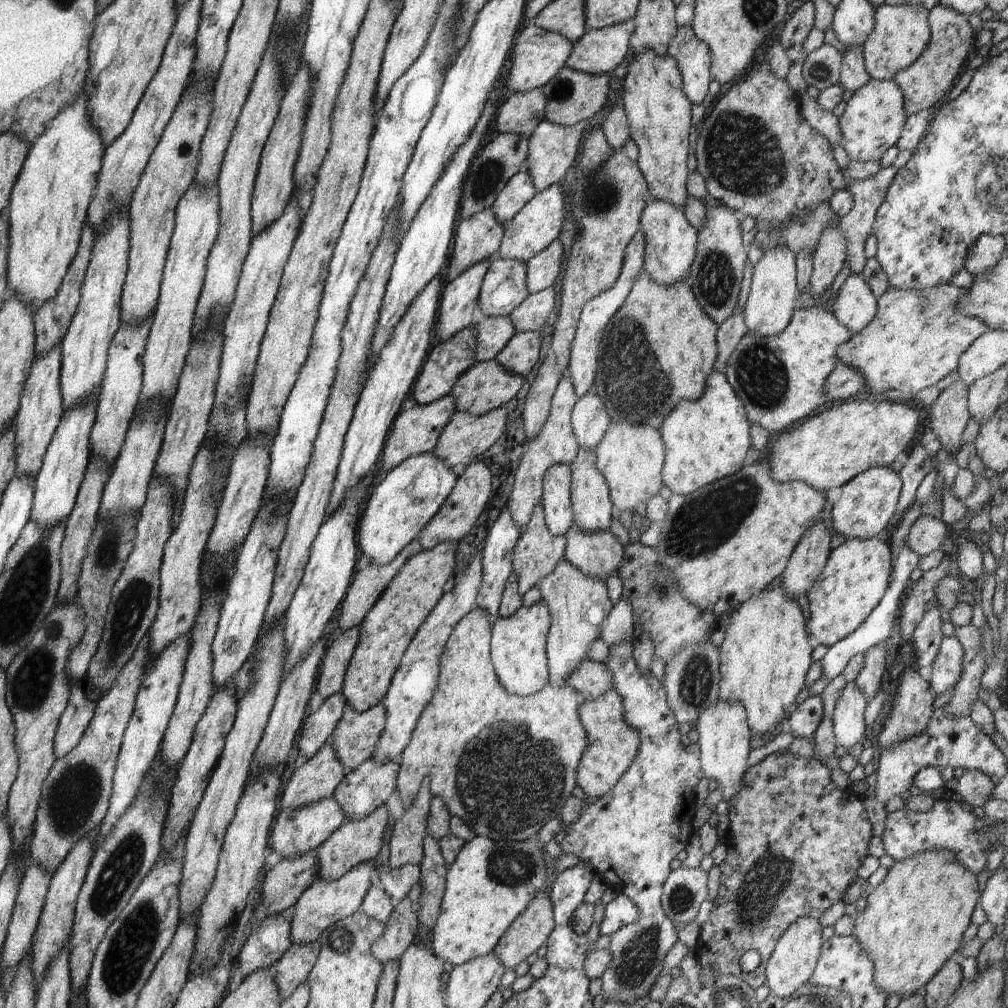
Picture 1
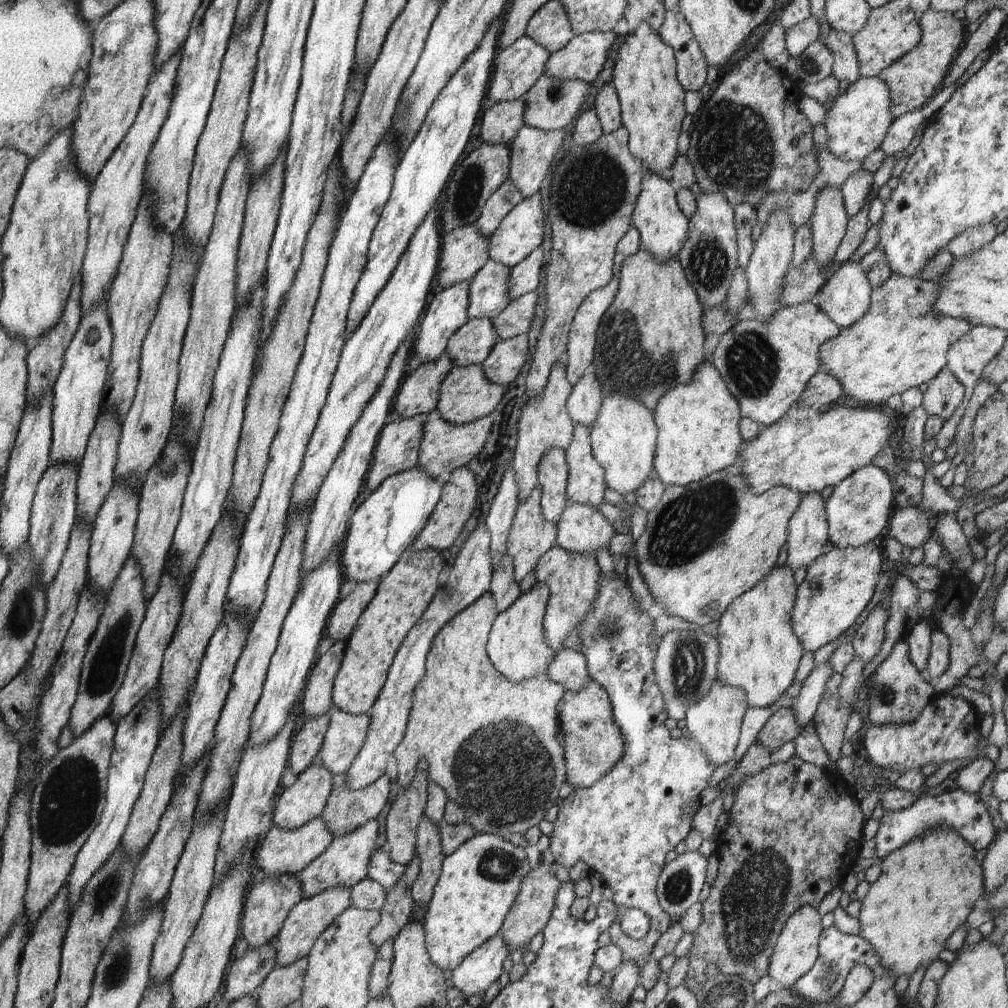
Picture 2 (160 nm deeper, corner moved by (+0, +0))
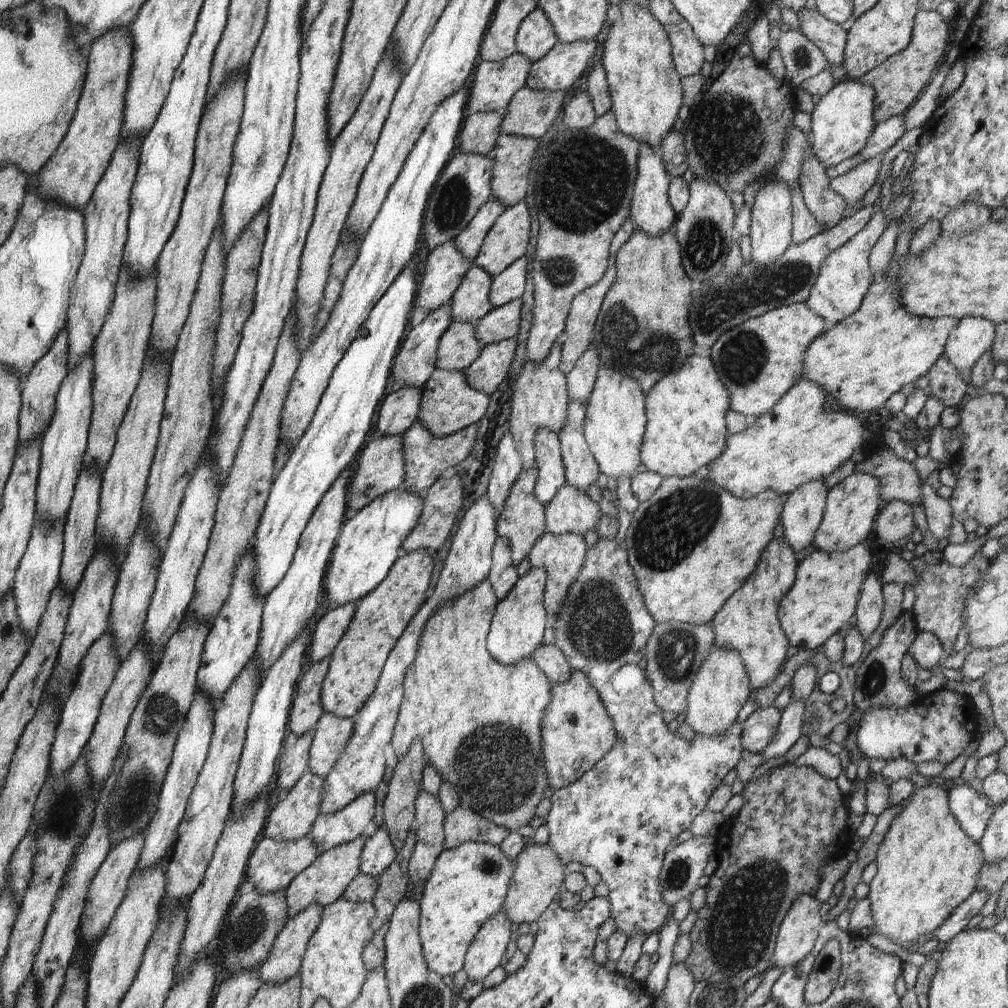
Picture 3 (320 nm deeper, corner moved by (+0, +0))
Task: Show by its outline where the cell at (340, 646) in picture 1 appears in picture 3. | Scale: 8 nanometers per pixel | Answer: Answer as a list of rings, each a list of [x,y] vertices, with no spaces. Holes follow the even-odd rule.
[[[330,656],[312,664],[297,685],[288,728],[298,737],[303,736],[310,728],[315,728],[324,714],[320,694],[329,666]]]

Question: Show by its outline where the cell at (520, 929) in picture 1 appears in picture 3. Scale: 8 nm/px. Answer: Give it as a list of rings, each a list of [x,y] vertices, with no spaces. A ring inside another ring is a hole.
[[[530,844],[518,854],[516,870],[512,882],[508,886],[508,894],[504,902],[503,911],[510,922],[521,926],[537,921],[553,903],[554,896],[559,892],[561,883],[565,879],[565,866],[560,864],[556,852],[547,844]]]

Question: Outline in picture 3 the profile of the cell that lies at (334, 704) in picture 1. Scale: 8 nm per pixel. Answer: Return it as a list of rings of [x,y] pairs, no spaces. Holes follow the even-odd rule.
[[[310,728],[303,736],[296,740],[294,746],[282,751],[280,766],[278,766],[278,788],[292,790],[298,780],[309,771],[308,760],[312,740],[316,734],[316,728]]]

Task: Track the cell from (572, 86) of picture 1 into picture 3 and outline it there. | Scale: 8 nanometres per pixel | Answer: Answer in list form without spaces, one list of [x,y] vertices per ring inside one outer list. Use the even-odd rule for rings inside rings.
[[[524,87],[512,96],[508,106],[504,109],[506,116],[500,124],[501,135],[508,134],[511,136],[524,136],[527,138],[540,139],[544,136],[564,110],[564,98],[567,90],[532,90]]]

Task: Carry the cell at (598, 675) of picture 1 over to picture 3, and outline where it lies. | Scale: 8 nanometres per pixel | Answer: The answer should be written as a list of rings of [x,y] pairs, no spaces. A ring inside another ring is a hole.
[[[542,644],[538,650],[534,651],[530,659],[552,683],[564,683],[572,678],[574,669],[568,664],[564,652],[555,645],[546,646]]]

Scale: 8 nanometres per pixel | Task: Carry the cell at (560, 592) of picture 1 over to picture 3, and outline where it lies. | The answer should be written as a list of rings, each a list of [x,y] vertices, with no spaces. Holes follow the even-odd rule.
[[[548,532],[540,537],[540,540],[534,544],[532,552],[528,558],[530,559],[531,568],[544,568],[547,580],[544,592],[544,608],[548,616],[549,622],[556,620],[556,614],[560,612],[560,606],[564,604],[564,598],[568,596],[568,588],[576,582],[580,576],[580,570],[584,566],[586,560],[587,544],[583,536],[578,534],[560,534],[554,536]]]

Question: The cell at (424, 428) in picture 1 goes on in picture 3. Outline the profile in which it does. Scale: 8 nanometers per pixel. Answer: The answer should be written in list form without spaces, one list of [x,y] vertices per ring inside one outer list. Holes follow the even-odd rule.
[[[381,436],[376,439],[369,437],[354,461],[346,498],[348,508],[359,512],[378,496],[390,490],[400,489],[400,486],[404,484],[404,478],[406,478],[404,438],[402,436]]]

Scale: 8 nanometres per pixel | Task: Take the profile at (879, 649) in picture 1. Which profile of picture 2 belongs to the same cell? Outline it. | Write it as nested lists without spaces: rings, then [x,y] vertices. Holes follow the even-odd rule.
[[[876,605],[852,637],[851,645],[864,666],[873,656],[876,656],[884,642],[888,617],[886,609]]]

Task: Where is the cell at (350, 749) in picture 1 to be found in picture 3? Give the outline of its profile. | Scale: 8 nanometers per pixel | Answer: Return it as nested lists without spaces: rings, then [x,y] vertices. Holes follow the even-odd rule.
[[[324,711],[315,728],[308,767],[316,776],[326,778],[334,768],[336,760],[340,760],[352,736],[354,722],[350,718],[339,718]]]

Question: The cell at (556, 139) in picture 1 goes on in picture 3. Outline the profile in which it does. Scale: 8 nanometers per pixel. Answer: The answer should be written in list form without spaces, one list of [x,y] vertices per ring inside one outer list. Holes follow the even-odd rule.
[[[508,134],[498,136],[495,148],[491,151],[494,158],[494,176],[492,176],[492,196],[500,200],[507,208],[519,204],[525,199],[528,188],[528,176],[531,162],[538,150],[540,140]]]

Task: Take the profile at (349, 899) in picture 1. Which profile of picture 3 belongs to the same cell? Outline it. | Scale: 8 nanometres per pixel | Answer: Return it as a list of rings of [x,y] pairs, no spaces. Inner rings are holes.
[[[310,904],[303,912],[292,916],[276,936],[266,961],[258,969],[263,984],[280,984],[299,973],[306,946],[322,920],[324,906]]]

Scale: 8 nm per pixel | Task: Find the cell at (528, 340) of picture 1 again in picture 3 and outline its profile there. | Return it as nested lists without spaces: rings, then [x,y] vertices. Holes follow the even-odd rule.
[[[515,338],[482,347],[480,356],[464,370],[468,384],[475,390],[492,395],[508,376],[518,342]]]

